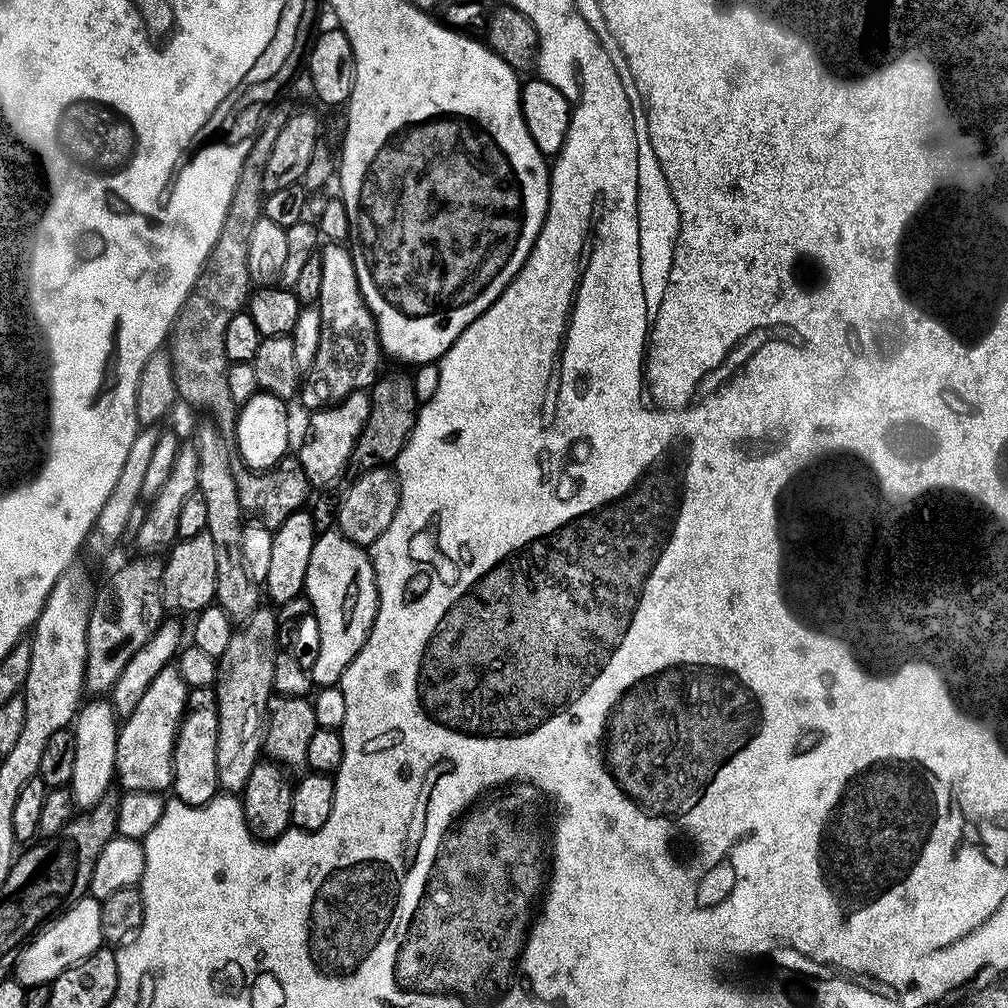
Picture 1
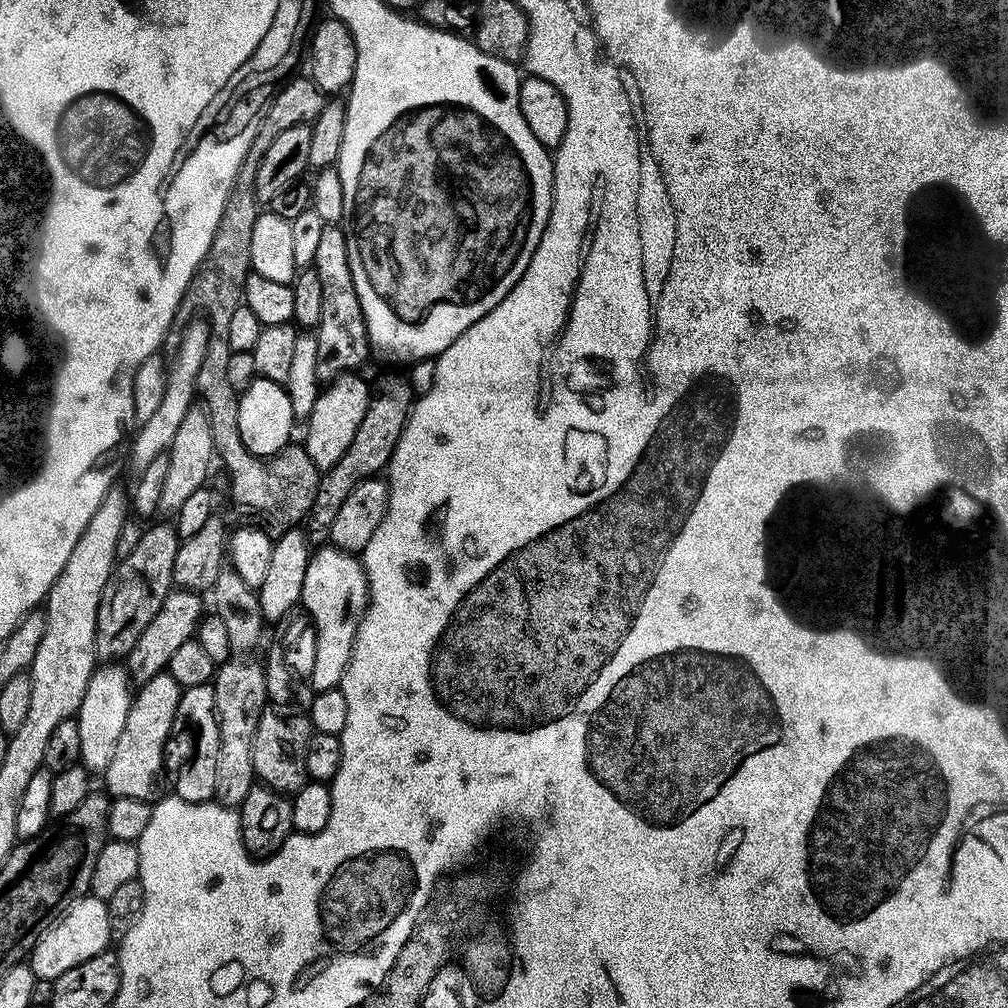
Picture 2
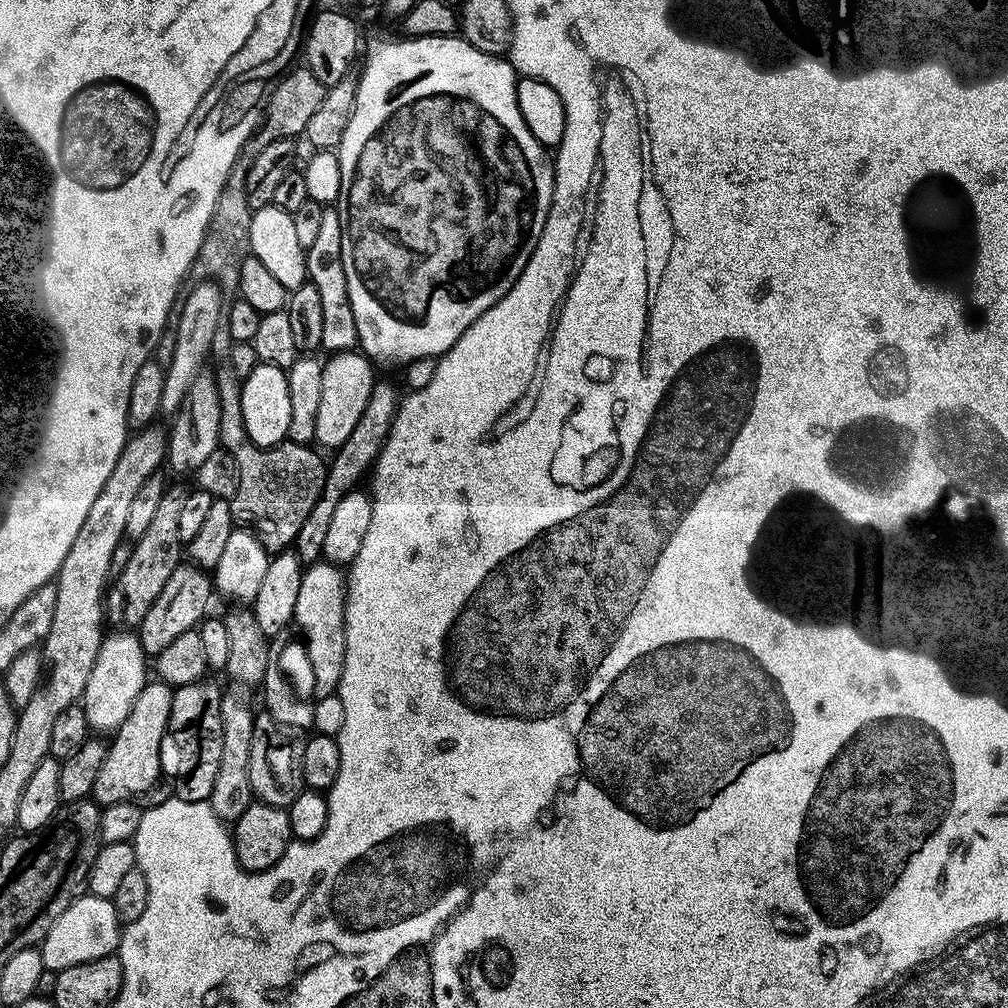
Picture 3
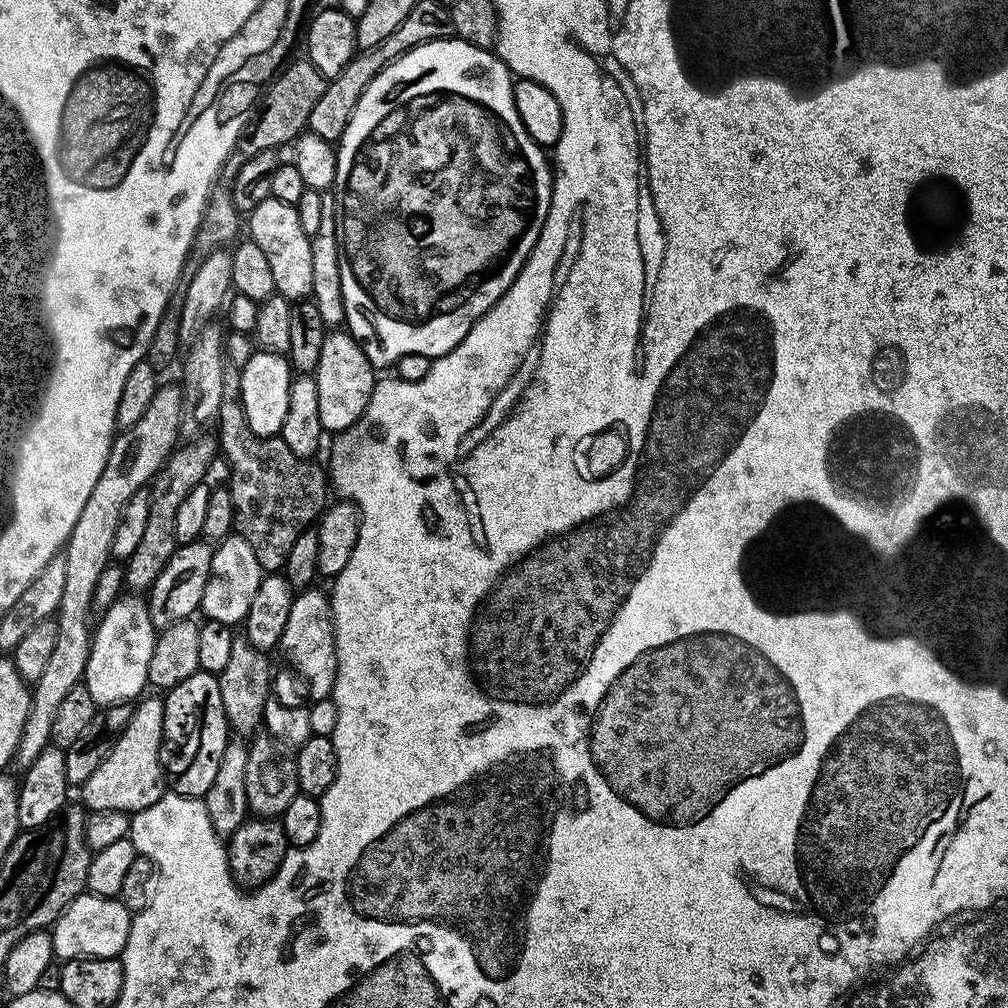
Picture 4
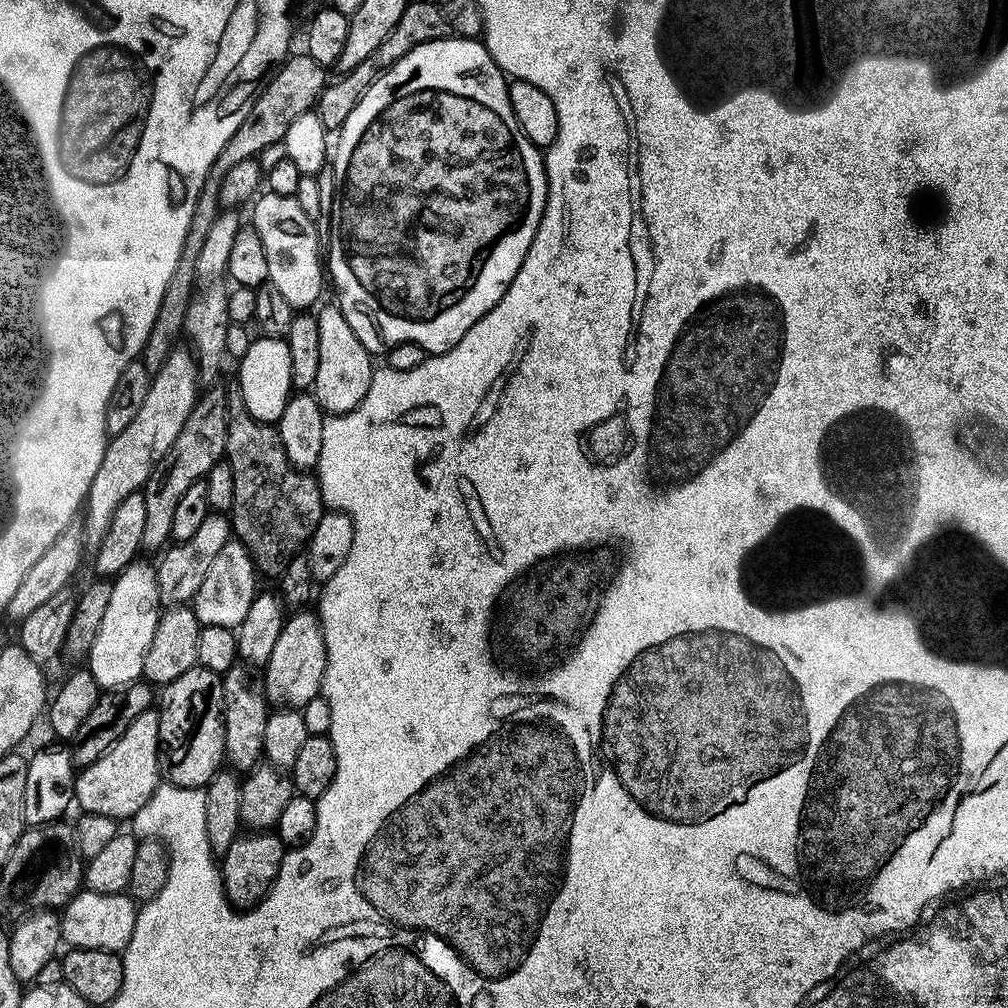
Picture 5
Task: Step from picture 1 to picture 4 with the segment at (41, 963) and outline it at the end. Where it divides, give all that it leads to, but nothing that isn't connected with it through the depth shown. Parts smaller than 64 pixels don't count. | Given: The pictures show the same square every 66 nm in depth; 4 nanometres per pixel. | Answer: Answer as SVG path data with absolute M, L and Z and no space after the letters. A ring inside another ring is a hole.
M91 894L74 898L50 929L52 955L60 962L87 956L119 957L128 941L132 917L133 913L118 898Z

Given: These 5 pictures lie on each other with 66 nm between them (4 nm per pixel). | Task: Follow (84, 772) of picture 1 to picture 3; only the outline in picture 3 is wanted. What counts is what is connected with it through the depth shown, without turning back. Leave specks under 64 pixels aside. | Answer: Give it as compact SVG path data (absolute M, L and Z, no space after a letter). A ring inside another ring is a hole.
M116 630L113 632L116 632L113 636L112 633L105 635L100 644L98 658L94 662L94 670L90 670L90 678L86 682L86 690L82 697L82 707L88 719L89 729L96 734L104 734L100 732L115 733L126 718L126 714L130 714L130 710L134 706L134 698L138 698L138 694L144 689L146 683L146 677L144 677L146 653L140 645L139 635L132 630Z

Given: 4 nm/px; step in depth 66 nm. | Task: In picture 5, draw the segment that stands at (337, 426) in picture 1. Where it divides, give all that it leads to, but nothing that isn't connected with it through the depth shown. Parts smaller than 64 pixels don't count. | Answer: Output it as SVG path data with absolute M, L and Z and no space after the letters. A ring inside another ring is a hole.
M332 306L332 308L322 309L321 312L318 312L316 320L321 362L318 366L314 395L325 413L341 416L350 410L354 410L360 405L362 398L366 398L366 394L370 390L370 382L372 381L372 373L374 371L374 363L372 364L374 356L373 353L366 350L366 346L362 346L362 342L358 342L358 334L354 334L354 330L350 330L350 322L346 322L346 318L341 314L339 307Z

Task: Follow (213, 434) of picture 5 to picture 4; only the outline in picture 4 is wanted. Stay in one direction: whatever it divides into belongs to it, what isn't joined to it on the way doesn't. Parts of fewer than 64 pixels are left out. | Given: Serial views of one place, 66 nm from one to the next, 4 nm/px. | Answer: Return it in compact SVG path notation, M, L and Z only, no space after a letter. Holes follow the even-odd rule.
M203 434L195 439L181 443L176 451L168 457L163 468L156 473L150 485L150 515L146 521L146 531L138 541L138 550L130 554L124 570L124 583L129 589L147 590L152 583L162 574L162 568L174 555L178 541L174 534L174 521L182 501L194 486L205 483L204 475L212 464L212 459L218 456L218 440L215 435ZM132 587L132 588L130 588Z

